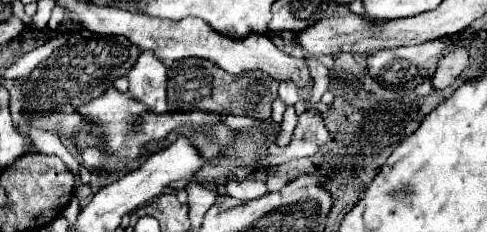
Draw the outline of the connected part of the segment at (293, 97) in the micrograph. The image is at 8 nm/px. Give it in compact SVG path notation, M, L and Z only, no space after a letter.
M289 81L281 83L281 85L279 85L279 99L281 99L287 107L293 107L293 105L299 101L299 99L297 99L297 89L295 89L295 85L289 83Z

